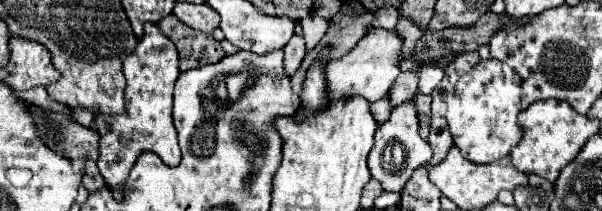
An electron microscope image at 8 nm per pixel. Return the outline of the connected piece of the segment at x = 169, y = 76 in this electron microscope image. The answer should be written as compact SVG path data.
M144 24L144 36L136 50L124 58L124 112L118 116L94 116L94 130L100 132L98 170L106 186L124 186L124 180L142 152L158 154L166 166L180 164L180 146L172 124L172 90L178 76L178 52L172 40L168 40L156 24Z

